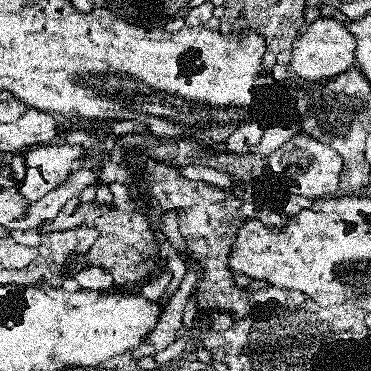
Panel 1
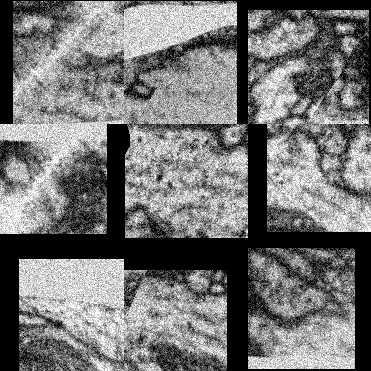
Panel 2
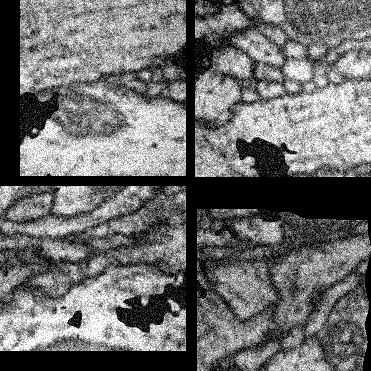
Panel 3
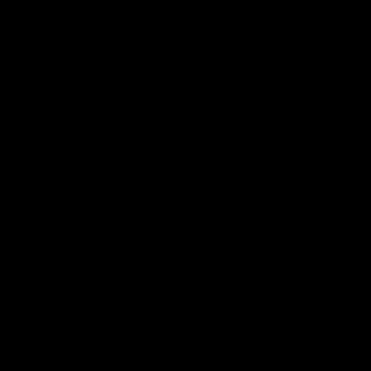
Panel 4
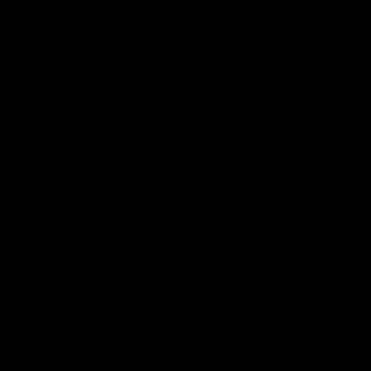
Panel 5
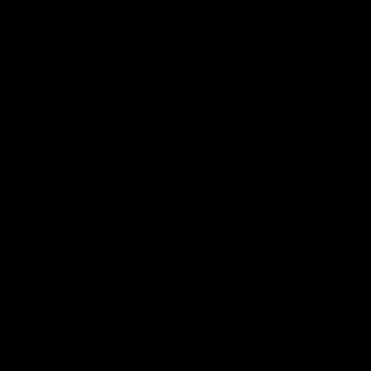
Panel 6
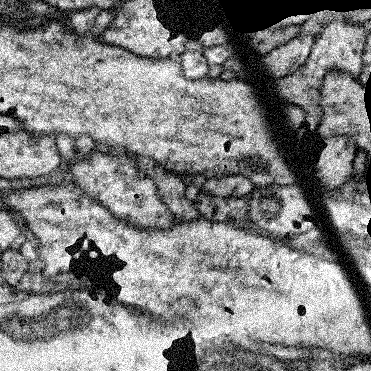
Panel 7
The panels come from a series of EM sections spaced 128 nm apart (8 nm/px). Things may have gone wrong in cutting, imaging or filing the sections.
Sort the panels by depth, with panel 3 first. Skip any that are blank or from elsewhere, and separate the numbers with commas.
3, 7, 2, 1

